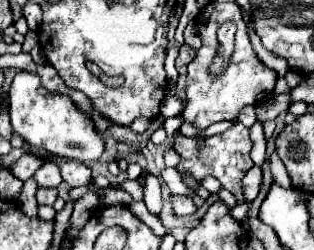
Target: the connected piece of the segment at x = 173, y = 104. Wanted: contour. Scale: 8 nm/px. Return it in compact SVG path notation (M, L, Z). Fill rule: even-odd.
M173 95L164 100L160 113L167 119L169 117L180 116L182 111L182 100L177 95Z

